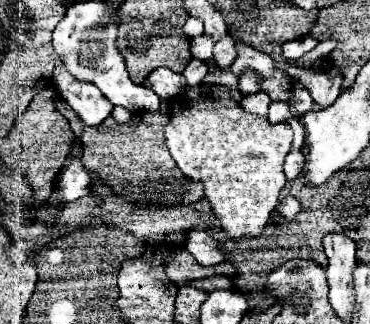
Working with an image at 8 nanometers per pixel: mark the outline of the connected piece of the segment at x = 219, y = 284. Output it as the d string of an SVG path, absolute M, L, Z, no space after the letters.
M212 278L212 280L196 280L194 282L194 286L196 288L200 288L200 290L204 290L204 292L214 292L214 290L230 290L230 288L234 288L234 284L232 284L232 280L230 278Z

